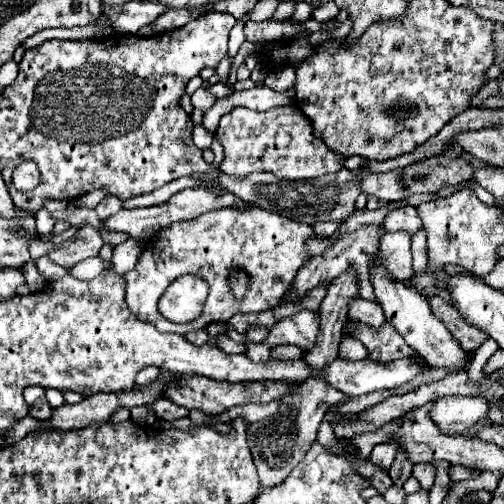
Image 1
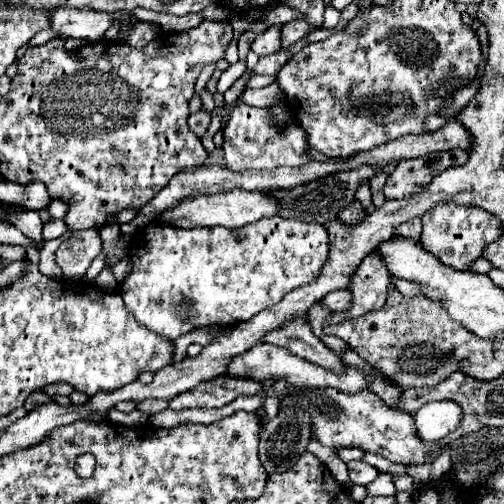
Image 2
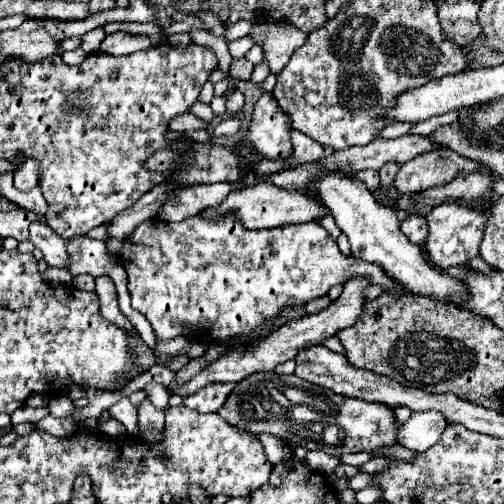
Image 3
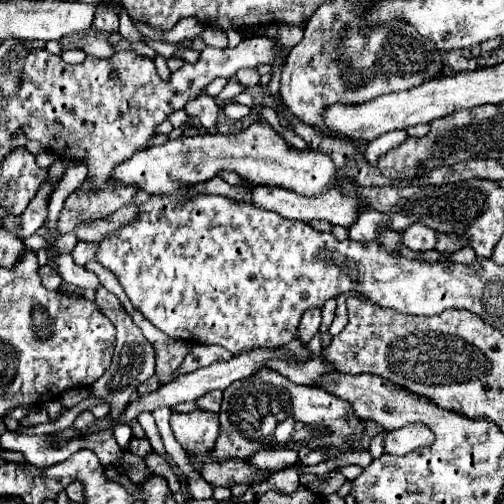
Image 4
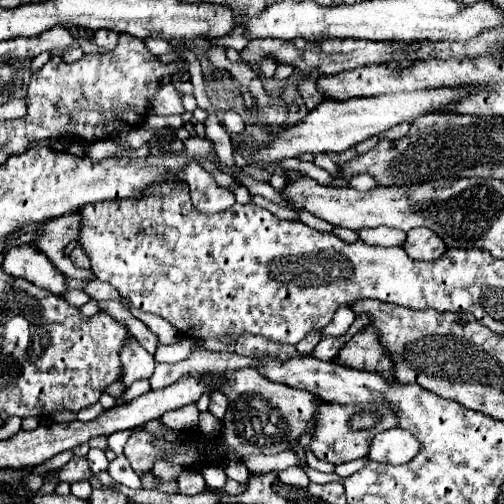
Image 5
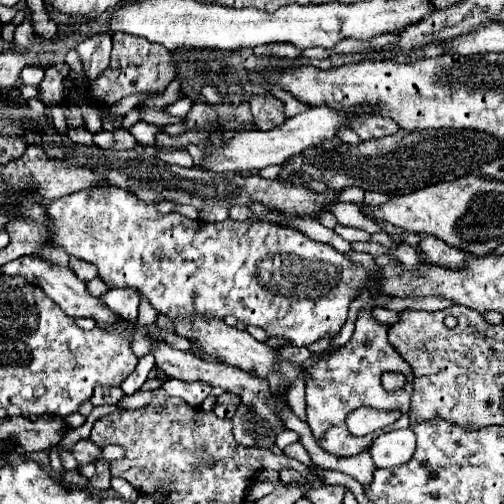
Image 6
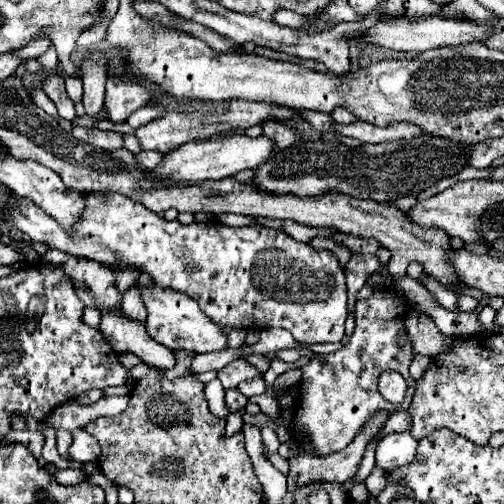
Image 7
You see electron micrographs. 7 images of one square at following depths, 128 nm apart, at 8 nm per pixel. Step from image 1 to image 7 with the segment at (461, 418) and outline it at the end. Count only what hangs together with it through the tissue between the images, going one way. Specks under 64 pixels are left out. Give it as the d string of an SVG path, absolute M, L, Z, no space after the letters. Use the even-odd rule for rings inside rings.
M410 432L386 434L378 442L376 464L390 472L390 470L394 470L398 466L410 464L414 460L414 456L416 456L416 448L418 448L418 442L414 440L414 436Z

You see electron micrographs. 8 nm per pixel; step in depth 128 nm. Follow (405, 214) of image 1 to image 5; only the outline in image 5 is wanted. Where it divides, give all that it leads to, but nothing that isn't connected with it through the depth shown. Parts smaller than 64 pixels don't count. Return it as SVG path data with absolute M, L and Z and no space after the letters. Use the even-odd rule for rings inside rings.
M414 228L406 236L404 250L414 260L436 260L436 258L444 256L446 244L432 230L428 230L428 228Z

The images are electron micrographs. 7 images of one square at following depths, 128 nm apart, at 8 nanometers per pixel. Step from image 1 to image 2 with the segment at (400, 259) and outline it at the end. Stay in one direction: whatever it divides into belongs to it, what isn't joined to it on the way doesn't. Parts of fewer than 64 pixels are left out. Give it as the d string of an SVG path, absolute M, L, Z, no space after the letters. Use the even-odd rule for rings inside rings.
M372 252L362 260L360 268L350 280L350 292L352 292L350 308L344 312L334 312L334 316L328 318L326 326L342 324L344 320L352 320L370 310L378 310L384 304L390 286L392 280L390 280L390 272L384 266L384 260L380 260L380 256Z

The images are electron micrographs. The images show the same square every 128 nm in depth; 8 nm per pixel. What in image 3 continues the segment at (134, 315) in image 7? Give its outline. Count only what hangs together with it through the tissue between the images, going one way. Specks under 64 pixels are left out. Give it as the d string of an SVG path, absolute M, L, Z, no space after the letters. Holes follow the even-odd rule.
M30 224L30 240L34 242L36 248L44 252L44 260L48 266L56 268L68 268L68 252L66 252L66 242L52 232L48 224Z

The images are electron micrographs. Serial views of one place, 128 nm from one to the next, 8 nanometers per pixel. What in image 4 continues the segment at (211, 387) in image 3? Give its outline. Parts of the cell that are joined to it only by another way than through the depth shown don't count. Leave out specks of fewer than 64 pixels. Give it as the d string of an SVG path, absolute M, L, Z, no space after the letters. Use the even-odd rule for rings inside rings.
M214 390L214 392L208 392L206 396L202 396L200 400L196 400L200 410L208 410L208 412L220 412L220 402L222 402L222 392L220 390Z

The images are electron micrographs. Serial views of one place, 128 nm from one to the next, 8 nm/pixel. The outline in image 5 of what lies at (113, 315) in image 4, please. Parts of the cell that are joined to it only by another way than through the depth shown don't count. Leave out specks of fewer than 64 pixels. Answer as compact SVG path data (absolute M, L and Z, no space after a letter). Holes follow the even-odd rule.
M130 338L130 346L126 346L122 352L120 352L120 358L122 358L122 366L124 366L124 374L122 374L122 382L126 386L130 386L134 380L140 380L140 378L150 378L152 372L154 372L154 358L152 354L148 354L138 342L136 338Z

